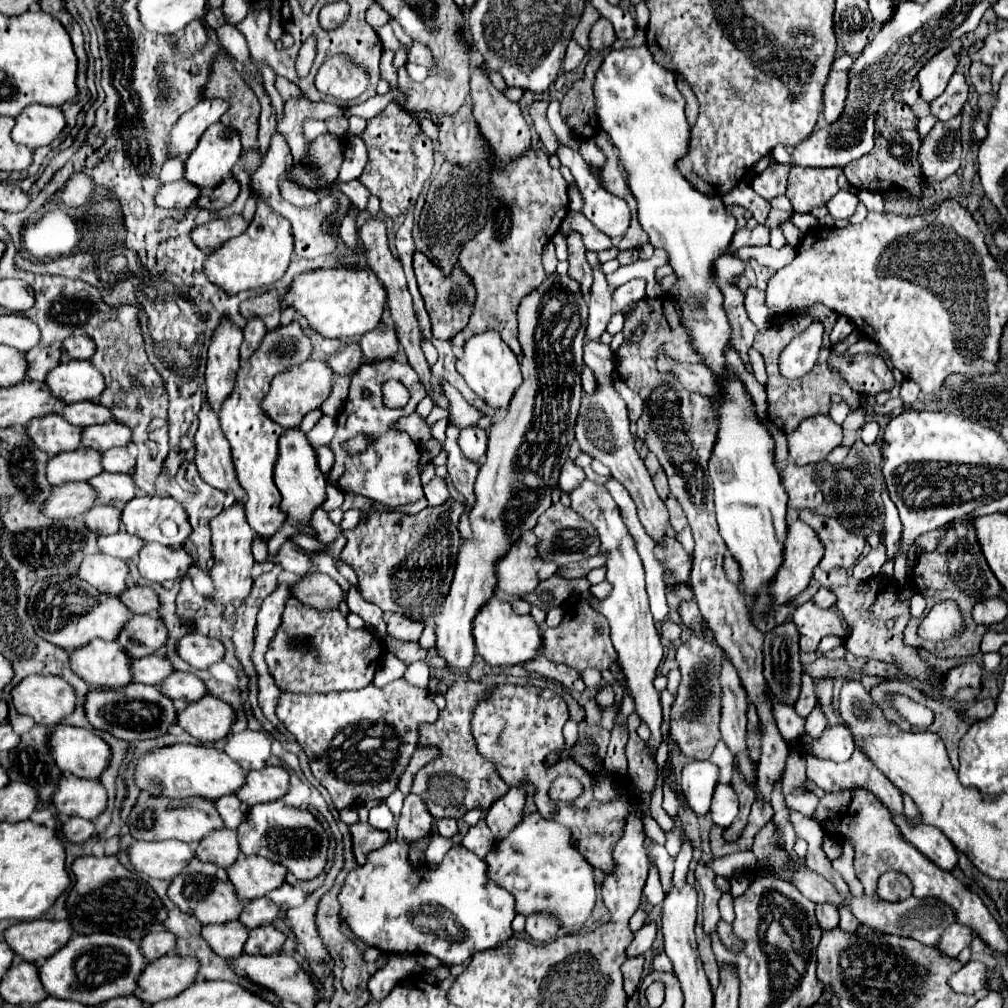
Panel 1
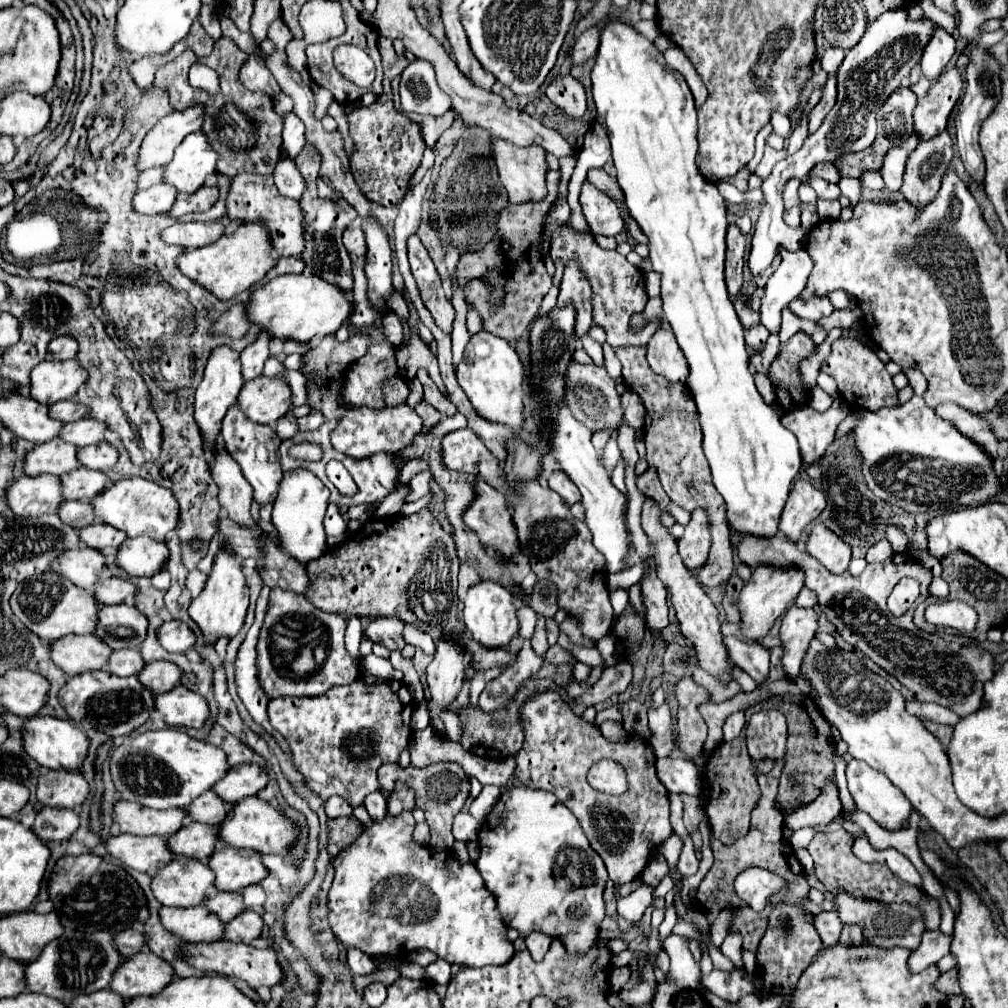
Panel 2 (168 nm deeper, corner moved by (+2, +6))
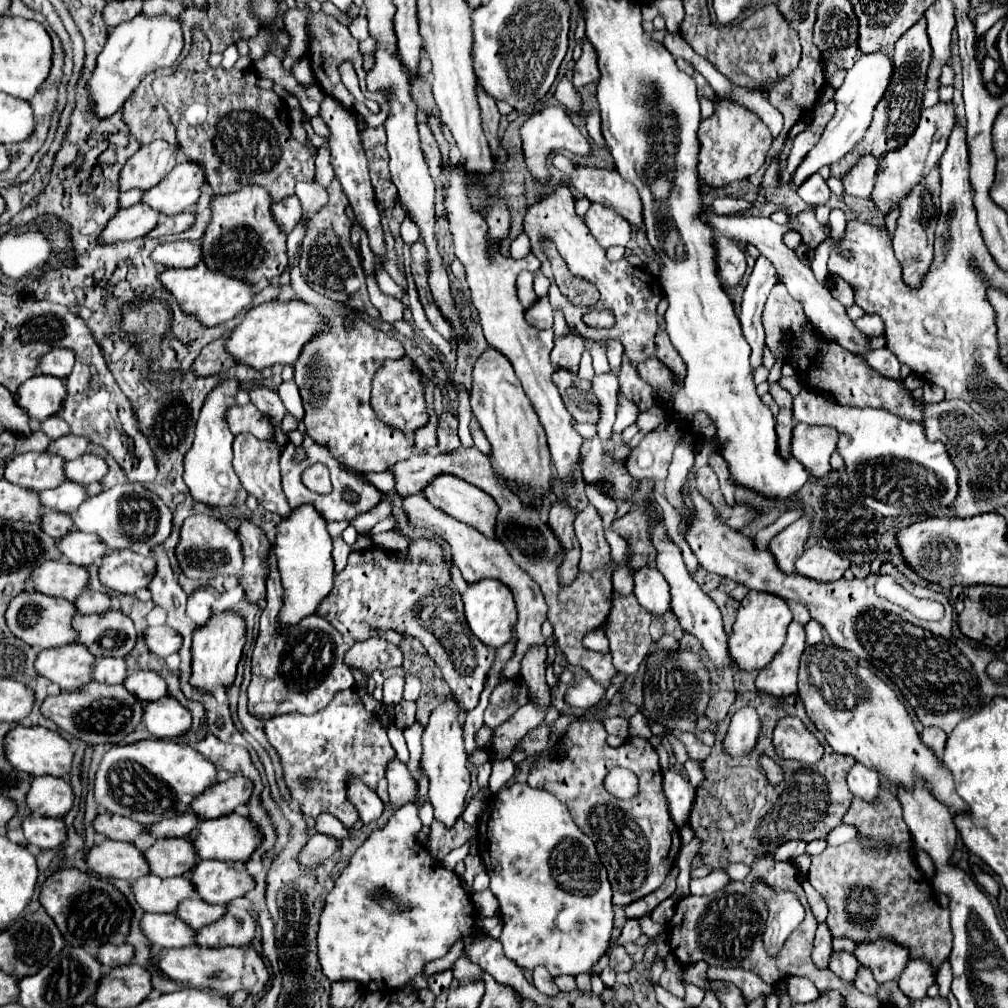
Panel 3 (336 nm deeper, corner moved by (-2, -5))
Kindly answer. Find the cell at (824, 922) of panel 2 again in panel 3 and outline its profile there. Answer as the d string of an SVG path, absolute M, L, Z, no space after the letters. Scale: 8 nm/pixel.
M834 952L832 960L830 960L830 970L846 984L854 984L856 974L858 974L860 962L848 954L848 952Z

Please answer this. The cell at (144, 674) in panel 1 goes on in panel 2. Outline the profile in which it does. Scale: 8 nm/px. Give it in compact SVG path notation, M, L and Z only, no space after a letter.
M126 649L126 651L114 651L110 657L110 673L120 675L120 677L128 677L128 675L138 675L142 671L142 665L146 665L146 661L142 659L138 649Z

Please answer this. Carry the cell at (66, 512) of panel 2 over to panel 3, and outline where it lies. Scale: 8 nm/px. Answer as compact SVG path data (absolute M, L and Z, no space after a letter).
M44 512L38 524L40 524L42 532L46 532L48 536L52 536L56 540L62 538L62 536L66 536L74 528L72 518L66 516L66 514L58 514L58 512Z

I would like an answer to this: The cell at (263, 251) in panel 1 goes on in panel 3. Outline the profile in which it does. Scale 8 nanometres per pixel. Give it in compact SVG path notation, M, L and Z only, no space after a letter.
M198 264L188 270L178 270L178 268L164 270L158 276L158 280L178 300L182 312L194 316L202 326L216 326L228 322L252 302L252 292L248 284L238 282L236 278L226 278L220 272L212 272L204 264Z

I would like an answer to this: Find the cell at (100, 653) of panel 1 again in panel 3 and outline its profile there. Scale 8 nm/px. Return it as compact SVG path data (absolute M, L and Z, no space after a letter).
M70 642L66 646L42 650L36 656L34 668L40 676L58 684L60 690L74 692L92 680L94 664L96 658L86 650L86 646Z

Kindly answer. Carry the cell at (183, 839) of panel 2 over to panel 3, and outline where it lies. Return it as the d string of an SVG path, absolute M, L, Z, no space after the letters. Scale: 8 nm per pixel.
M186 838L156 840L142 854L150 866L150 872L160 878L188 876L196 864L194 848Z

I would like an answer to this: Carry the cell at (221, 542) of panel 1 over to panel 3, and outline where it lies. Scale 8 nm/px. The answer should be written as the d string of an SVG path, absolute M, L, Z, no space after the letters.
M220 612L214 614L204 628L194 632L192 638L192 674L190 674L190 684L204 692L210 694L214 688L224 686L230 688L234 678L236 678L236 666L242 656L242 648L246 642L246 624L244 620L234 614L234 612Z

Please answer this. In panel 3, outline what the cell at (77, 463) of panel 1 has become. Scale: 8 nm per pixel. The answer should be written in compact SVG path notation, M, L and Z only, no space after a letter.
M26 452L14 456L4 470L4 478L12 484L18 484L26 490L46 490L62 484L64 476L64 460L46 452Z

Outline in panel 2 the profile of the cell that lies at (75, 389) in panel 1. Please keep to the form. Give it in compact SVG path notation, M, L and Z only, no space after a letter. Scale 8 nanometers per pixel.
M42 361L32 369L30 393L38 403L52 405L62 399L70 399L78 393L78 387L86 383L86 371L72 361Z

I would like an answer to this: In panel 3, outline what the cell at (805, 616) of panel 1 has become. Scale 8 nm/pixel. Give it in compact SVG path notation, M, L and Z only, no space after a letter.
M792 622L788 626L788 636L784 646L774 656L774 660L758 674L756 690L772 694L772 696L796 694L798 664L800 664L800 656L804 648L806 648L804 626L798 622Z

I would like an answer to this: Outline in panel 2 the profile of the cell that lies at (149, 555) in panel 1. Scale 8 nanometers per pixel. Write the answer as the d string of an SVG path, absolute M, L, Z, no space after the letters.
M150 537L126 539L118 549L116 563L132 577L152 577L164 569L170 551L164 541Z

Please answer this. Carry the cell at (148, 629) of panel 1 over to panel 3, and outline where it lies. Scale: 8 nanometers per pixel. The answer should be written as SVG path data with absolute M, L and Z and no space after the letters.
M106 610L90 616L76 614L74 630L78 632L76 640L82 642L96 658L124 658L136 644L134 622L120 610Z

